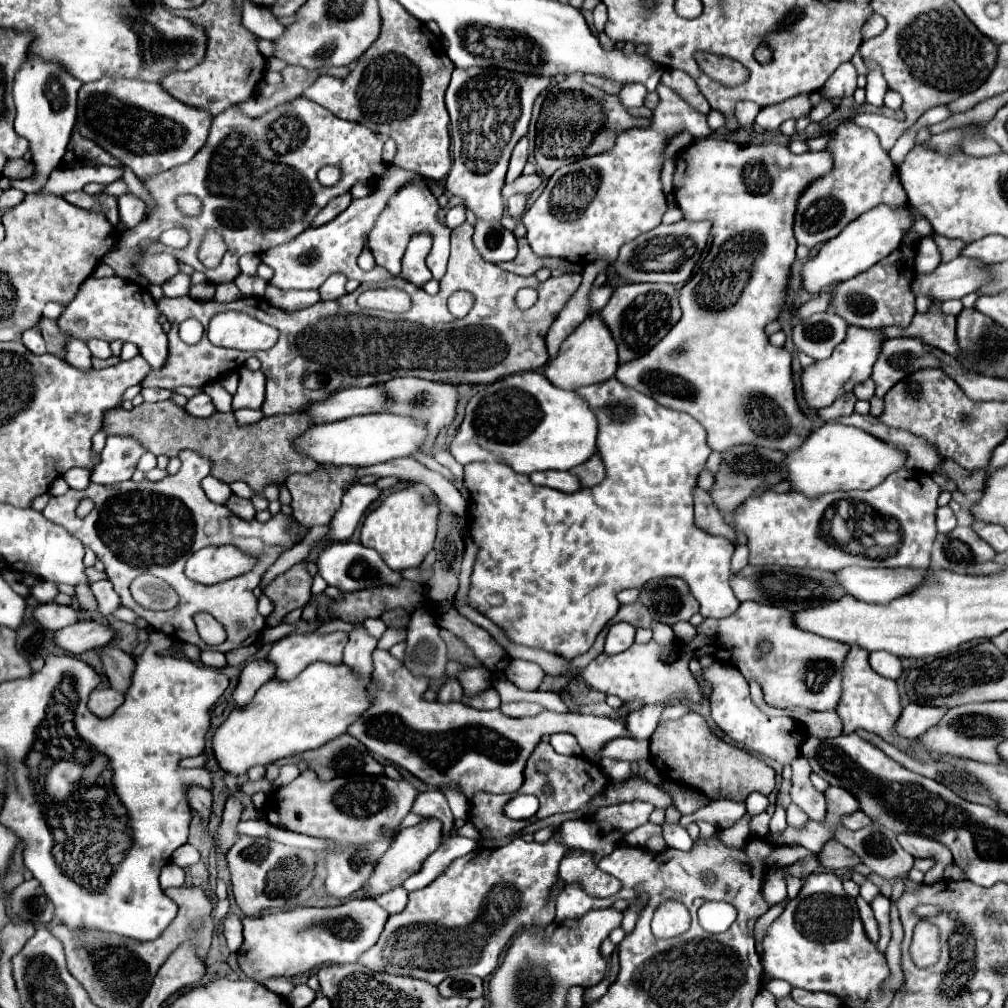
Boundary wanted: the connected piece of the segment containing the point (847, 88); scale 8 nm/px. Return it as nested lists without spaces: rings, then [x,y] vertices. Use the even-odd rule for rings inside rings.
[[[842,63],[834,75],[826,81],[826,85],[822,87],[822,95],[828,95],[828,99],[832,97],[844,97],[844,95],[852,95],[856,89],[856,73],[854,73],[854,65],[852,63]]]

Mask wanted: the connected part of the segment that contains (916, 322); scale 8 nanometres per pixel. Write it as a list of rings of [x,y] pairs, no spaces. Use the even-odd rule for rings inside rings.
[[[938,303],[930,307],[928,313],[916,313],[908,329],[900,327],[886,327],[882,329],[884,337],[918,337],[924,343],[942,349],[944,353],[952,357],[960,357],[962,349],[958,347],[956,337],[956,323],[952,315],[942,315],[938,309]]]

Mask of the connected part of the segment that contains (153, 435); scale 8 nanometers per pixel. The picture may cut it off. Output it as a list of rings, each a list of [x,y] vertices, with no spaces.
[[[172,401],[142,403],[130,411],[116,407],[104,413],[106,435],[130,435],[154,455],[178,457],[178,453],[186,449],[198,451],[198,455],[210,459],[212,477],[224,483],[234,483],[238,479],[246,481],[256,493],[270,483],[284,483],[294,473],[314,473],[320,469],[312,459],[306,459],[292,449],[292,441],[308,427],[312,427],[312,423],[304,413],[264,417],[252,427],[238,427],[234,413],[214,413],[206,419],[198,419]]]

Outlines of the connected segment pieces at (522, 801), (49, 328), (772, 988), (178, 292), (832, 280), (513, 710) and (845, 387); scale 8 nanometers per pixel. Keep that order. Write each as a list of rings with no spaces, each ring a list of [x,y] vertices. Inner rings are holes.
[[[514,795],[502,811],[510,819],[530,819],[538,811],[538,799],[536,795]]]
[[[40,319],[38,323],[42,337],[46,341],[46,351],[52,355],[60,355],[60,359],[64,359],[66,355],[66,335],[58,329],[58,325],[50,319]]]
[[[772,979],[772,981],[768,981],[766,985],[764,985],[764,989],[768,989],[776,999],[782,999],[782,997],[786,997],[788,993],[790,993],[790,985],[788,983],[784,983],[784,981],[778,981],[778,979]]]
[[[184,273],[174,275],[174,279],[168,279],[162,285],[162,291],[164,291],[166,297],[182,297],[182,295],[188,295],[188,289],[190,289],[190,277],[184,275]]]
[[[910,205],[892,209],[892,207],[874,207],[866,215],[860,215],[854,223],[846,225],[842,235],[826,241],[820,247],[820,253],[814,259],[808,259],[800,271],[802,287],[808,293],[822,293],[828,287],[842,283],[866,269],[870,269],[874,263],[890,255],[894,249],[900,247],[902,235],[910,229],[912,217],[910,217]]]
[[[520,701],[520,703],[506,703],[500,707],[504,715],[508,717],[532,717],[532,715],[540,715],[544,711],[542,705],[538,703],[528,703],[528,701]]]
[[[848,327],[846,339],[834,349],[832,357],[816,361],[816,363],[802,369],[800,381],[802,381],[802,397],[804,397],[806,405],[810,409],[818,411],[818,409],[828,407],[830,403],[834,403],[834,399],[850,393],[854,389],[854,385],[866,381],[870,377],[870,373],[872,373],[874,361],[878,359],[882,341],[884,341],[884,337],[880,335],[880,331]]]

